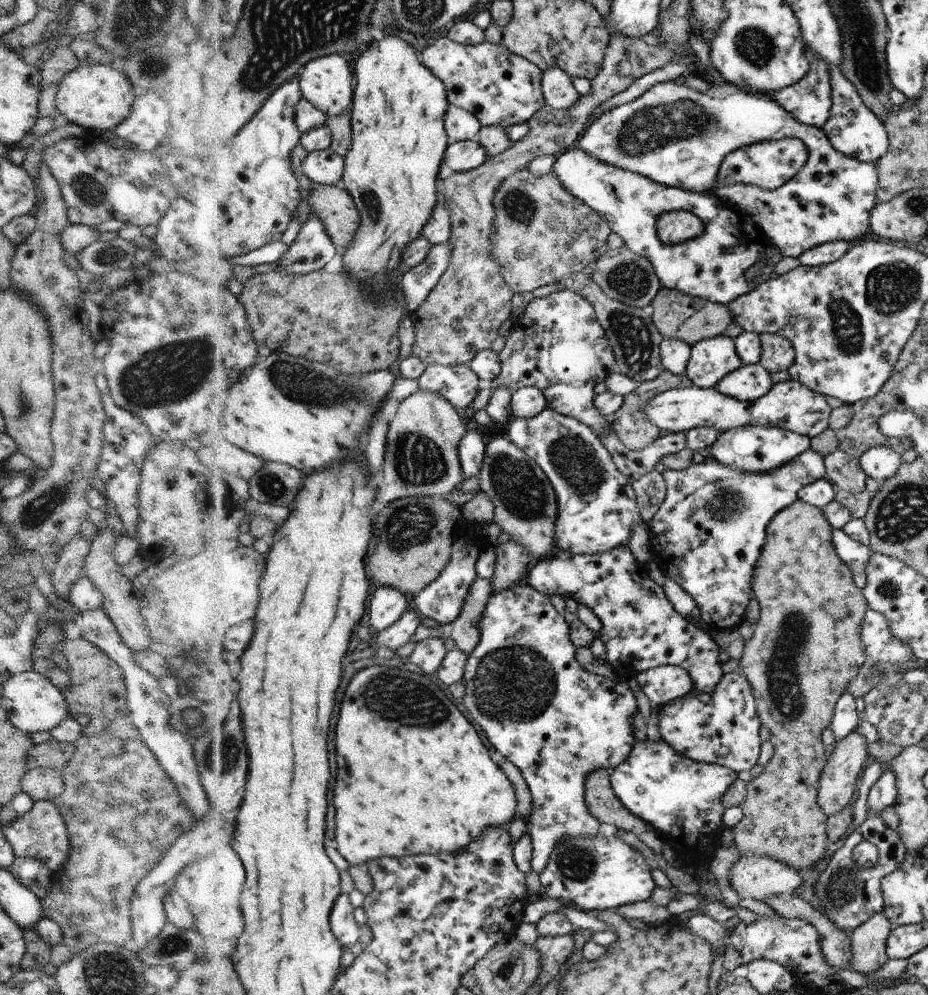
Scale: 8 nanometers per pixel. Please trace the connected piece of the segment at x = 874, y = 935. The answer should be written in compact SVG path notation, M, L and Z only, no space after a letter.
M883 911L850 933L852 958L850 969L858 974L870 974L887 963L887 938L891 924Z

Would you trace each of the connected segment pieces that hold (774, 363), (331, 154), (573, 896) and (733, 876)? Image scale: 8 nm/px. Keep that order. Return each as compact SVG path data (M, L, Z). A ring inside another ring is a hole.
M762 333L759 335L761 340L760 364L769 373L788 370L795 364L795 347L780 334Z
M331 148L311 152L303 162L303 170L312 182L335 185L346 175L346 160Z
M616 836L568 838L553 852L551 862L540 874L543 892L550 898L570 901L579 909L616 910L624 904L648 900L656 887L652 866L638 850Z
M741 856L730 869L729 879L740 899L762 902L772 896L798 893L798 886L802 886L799 869L769 856Z

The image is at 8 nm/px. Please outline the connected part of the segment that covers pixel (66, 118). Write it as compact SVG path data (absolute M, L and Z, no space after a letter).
M84 65L69 72L58 84L55 104L57 114L64 122L72 122L85 128L88 133L108 132L114 130L128 118L135 97L138 95L134 85L122 74L116 65Z

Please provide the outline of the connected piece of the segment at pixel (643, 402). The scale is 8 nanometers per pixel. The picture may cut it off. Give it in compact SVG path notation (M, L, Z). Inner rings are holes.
M663 369L658 376L651 381L641 382L630 395L623 397L623 407L611 417L612 428L616 432L616 436L624 442L626 448L630 450L640 450L647 447L648 444L654 443L658 439L658 424L652 424L652 420L648 420L645 415L645 408L648 404L652 404L652 400L656 400L656 396L660 396L663 392L668 392L673 388L685 388L694 385L694 381L686 374L675 374Z

